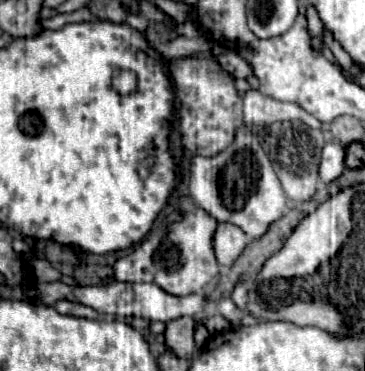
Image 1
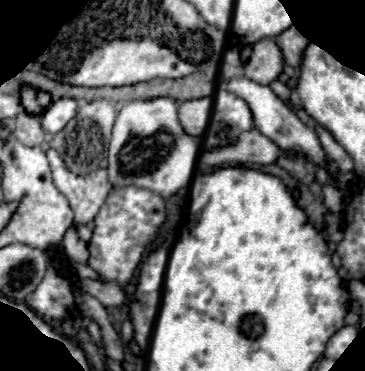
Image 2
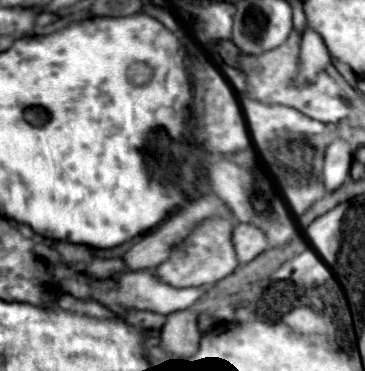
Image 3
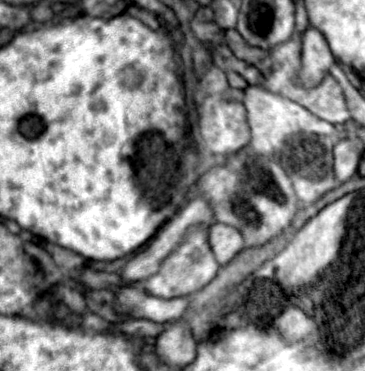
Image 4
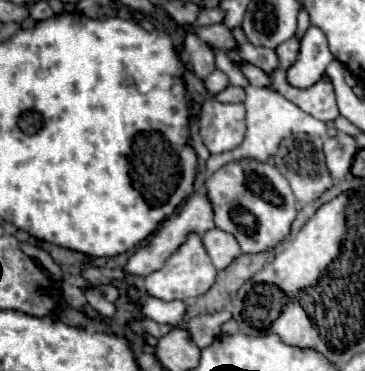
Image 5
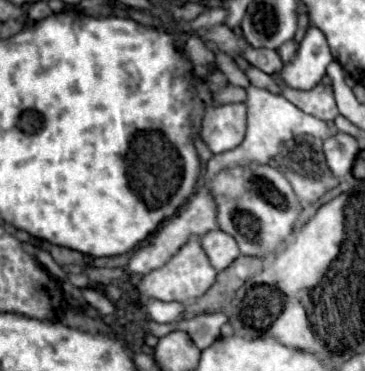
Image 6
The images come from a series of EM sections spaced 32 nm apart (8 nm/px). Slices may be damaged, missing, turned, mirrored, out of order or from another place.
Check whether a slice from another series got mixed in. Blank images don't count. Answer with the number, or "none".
none

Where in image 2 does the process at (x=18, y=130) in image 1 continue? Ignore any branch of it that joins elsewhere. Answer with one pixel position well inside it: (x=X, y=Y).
(x=251, y=299)

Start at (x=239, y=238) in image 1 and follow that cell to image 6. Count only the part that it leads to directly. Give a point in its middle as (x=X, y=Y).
(x=221, y=249)

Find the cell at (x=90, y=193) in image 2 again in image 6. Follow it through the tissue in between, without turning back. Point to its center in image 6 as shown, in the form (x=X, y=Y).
(x=272, y=119)

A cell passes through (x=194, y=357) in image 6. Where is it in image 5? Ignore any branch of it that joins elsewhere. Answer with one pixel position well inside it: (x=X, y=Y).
(x=177, y=352)

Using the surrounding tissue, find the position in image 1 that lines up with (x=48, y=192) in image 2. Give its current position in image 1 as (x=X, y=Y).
(x=294, y=92)

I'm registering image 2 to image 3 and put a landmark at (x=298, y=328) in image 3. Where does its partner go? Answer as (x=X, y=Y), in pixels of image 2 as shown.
(x=197, y=10)

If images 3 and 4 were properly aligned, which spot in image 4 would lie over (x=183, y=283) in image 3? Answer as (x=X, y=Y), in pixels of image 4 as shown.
(x=173, y=293)

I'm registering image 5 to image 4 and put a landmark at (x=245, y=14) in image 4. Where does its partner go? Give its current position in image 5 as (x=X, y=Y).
(x=251, y=13)

